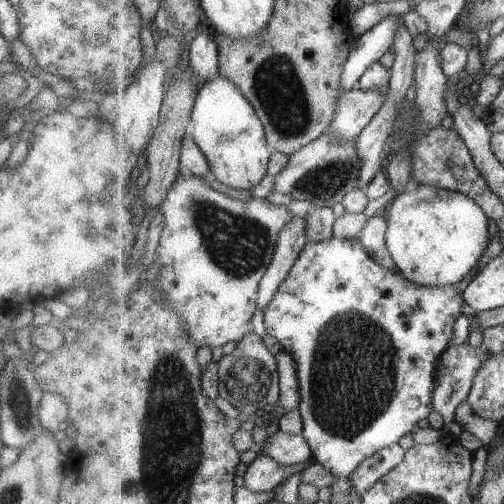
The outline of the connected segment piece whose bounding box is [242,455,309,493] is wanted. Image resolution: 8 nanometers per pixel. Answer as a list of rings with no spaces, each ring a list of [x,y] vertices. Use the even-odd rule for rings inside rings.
[[[259,455],[248,467],[242,476],[244,486],[256,493],[268,493],[285,482],[292,474],[303,472],[309,462],[293,466],[283,466],[271,457]]]

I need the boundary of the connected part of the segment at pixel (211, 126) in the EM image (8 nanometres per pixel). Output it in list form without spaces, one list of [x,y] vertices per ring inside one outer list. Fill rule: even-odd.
[[[223,75],[202,83],[197,92],[196,103],[192,112],[192,129],[190,131],[198,147],[209,161],[212,178],[231,188],[253,190],[268,174],[270,158],[273,150],[268,145],[267,131],[264,122],[243,94],[242,90]]]

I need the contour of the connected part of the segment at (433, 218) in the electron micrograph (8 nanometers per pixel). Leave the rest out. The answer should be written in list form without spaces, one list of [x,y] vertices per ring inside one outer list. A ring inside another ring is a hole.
[[[413,185],[386,208],[386,243],[397,270],[419,286],[457,284],[477,266],[493,234],[488,214],[469,195],[429,185]]]

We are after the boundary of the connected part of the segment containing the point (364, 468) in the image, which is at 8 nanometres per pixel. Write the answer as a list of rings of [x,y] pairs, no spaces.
[[[397,443],[367,457],[355,470],[350,482],[356,494],[362,499],[376,482],[403,462],[405,453],[406,450]]]

